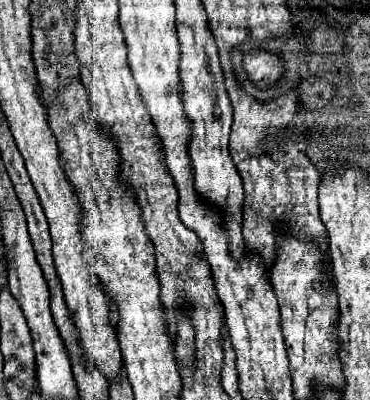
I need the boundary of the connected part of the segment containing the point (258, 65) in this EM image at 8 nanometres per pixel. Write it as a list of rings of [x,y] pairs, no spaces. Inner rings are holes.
[[[262,49],[248,51],[242,59],[242,67],[252,77],[252,83],[260,89],[268,89],[284,73],[284,61],[276,53]]]

